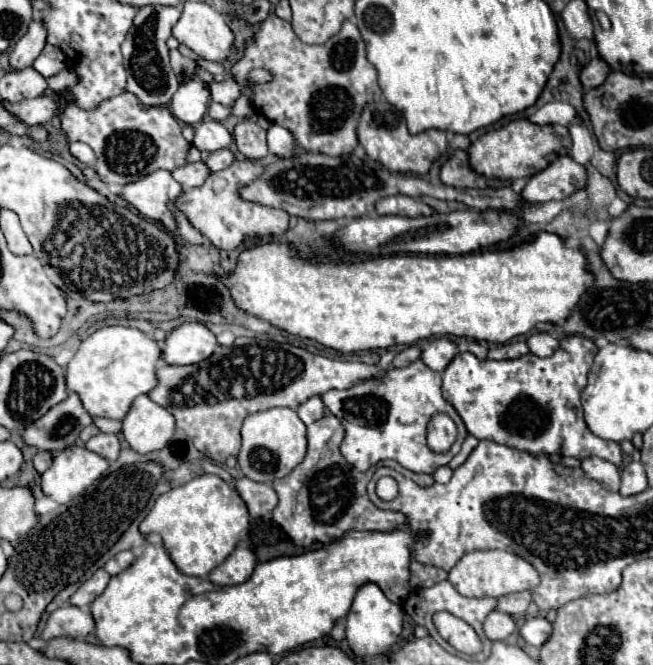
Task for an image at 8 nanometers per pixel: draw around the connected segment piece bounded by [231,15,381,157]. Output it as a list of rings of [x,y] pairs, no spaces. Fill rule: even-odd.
[[[269,15],[253,41],[247,43],[245,55],[233,65],[231,75],[235,81],[245,81],[251,69],[265,67],[275,79],[265,85],[251,85],[253,107],[293,133],[297,147],[305,151],[319,151],[331,157],[351,155],[359,145],[357,123],[367,103],[381,101],[377,85],[377,71],[365,57],[365,43],[357,25],[345,21],[341,31],[323,45],[303,43],[289,21]]]

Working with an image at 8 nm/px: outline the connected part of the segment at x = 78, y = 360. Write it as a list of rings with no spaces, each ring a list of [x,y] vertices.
[[[101,327],[85,341],[67,365],[67,385],[79,393],[83,407],[93,417],[123,419],[135,397],[157,387],[157,365],[161,347],[155,339],[133,327]]]

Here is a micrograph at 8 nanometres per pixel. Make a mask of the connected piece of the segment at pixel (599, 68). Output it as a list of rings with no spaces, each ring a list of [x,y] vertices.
[[[595,57],[581,69],[581,83],[585,89],[599,87],[609,73],[611,73],[611,67],[601,57]]]

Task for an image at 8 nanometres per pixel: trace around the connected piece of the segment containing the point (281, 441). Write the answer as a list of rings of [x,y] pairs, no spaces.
[[[275,407],[255,415],[249,415],[241,429],[243,445],[239,453],[239,469],[245,477],[261,483],[273,483],[279,477],[291,473],[305,457],[307,451],[307,437],[305,437],[305,423],[293,409]]]

